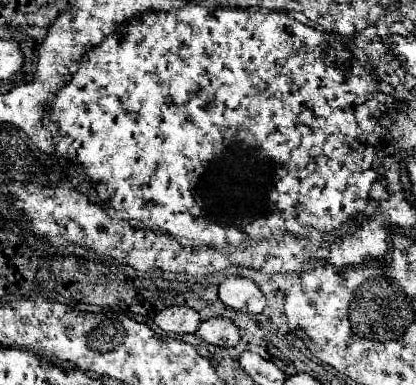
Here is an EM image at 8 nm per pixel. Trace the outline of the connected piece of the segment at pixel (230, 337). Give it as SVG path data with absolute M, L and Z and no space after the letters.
M223 317L203 321L195 331L195 335L199 335L207 343L223 345L223 347L235 347L241 343L239 327L231 319L223 319Z

